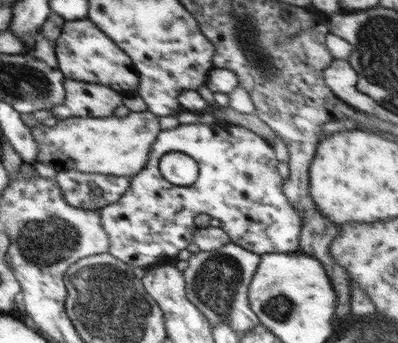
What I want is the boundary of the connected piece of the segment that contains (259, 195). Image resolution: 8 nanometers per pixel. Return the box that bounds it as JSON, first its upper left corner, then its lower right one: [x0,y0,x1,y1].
[98,123,303,269]

